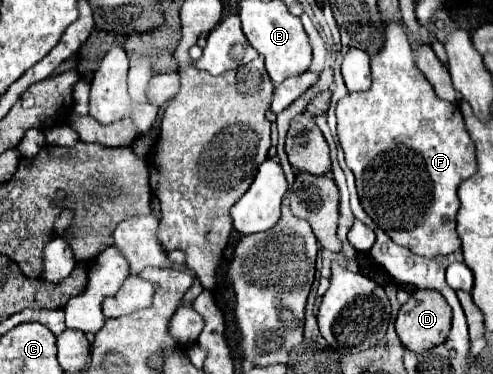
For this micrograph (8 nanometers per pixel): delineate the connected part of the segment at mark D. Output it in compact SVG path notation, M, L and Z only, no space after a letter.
M414 289L414 293L408 297L408 301L400 307L396 317L396 333L402 341L402 345L410 351L426 351L432 345L438 345L448 337L452 321L452 311L448 309L448 303L438 291L432 289Z

